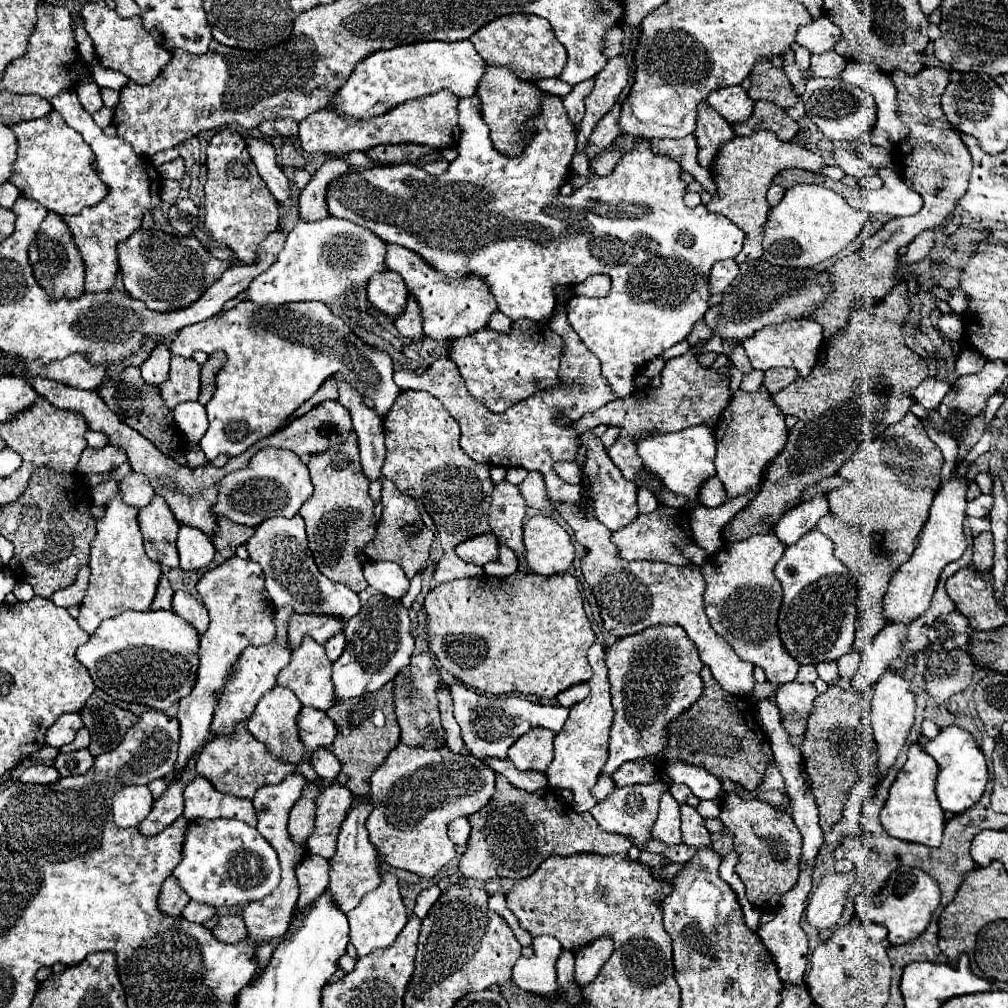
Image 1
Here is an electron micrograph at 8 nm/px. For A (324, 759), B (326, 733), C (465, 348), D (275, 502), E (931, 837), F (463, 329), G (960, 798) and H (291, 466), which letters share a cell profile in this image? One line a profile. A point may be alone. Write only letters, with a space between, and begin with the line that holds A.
A
B
C
D H
E
F
G

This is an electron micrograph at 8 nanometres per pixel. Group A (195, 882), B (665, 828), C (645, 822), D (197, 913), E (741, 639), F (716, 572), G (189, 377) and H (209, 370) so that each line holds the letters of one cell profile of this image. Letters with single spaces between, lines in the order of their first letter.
A
B
C
D
E F
G
H

